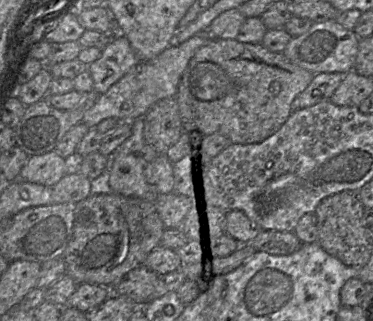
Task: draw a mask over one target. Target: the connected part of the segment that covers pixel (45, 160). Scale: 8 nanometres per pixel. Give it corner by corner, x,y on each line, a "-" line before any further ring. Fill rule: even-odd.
53,150
28,158
19,179
50,188
64,176
64,159

